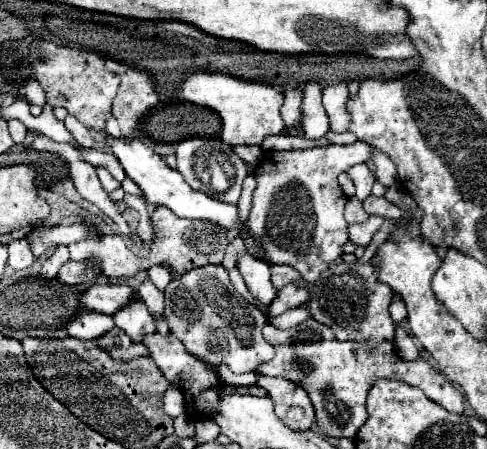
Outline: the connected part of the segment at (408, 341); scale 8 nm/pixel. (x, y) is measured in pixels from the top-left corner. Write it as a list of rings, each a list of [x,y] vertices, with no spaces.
[[[396,326],[396,340],[394,340],[394,344],[396,344],[396,352],[398,352],[398,356],[402,360],[410,362],[410,360],[418,360],[420,358],[420,352],[414,346],[412,336],[402,326]]]

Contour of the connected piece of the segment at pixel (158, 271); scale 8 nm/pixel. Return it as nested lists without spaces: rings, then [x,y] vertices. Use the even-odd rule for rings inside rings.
[[[158,264],[158,266],[152,266],[148,270],[148,278],[160,291],[164,291],[170,280],[172,280],[172,272],[166,266]]]

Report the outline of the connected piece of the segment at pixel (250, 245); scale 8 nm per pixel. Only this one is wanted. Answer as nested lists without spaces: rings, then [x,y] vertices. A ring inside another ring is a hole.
[[[108,136],[108,144],[110,144],[114,156],[122,162],[122,166],[124,166],[128,178],[132,178],[132,180],[140,186],[144,198],[146,198],[150,204],[154,204],[154,206],[166,206],[166,208],[170,208],[176,216],[182,216],[182,218],[188,218],[188,220],[208,220],[208,222],[212,222],[212,224],[216,224],[216,226],[220,226],[220,228],[224,228],[224,230],[238,228],[238,234],[240,234],[240,238],[242,238],[242,242],[244,242],[244,246],[246,246],[246,252],[248,252],[250,256],[254,256],[254,258],[266,260],[266,256],[264,256],[264,244],[262,244],[260,238],[256,238],[254,234],[248,234],[246,222],[240,218],[240,212],[238,212],[236,206],[218,202],[218,200],[206,196],[204,192],[192,190],[192,188],[184,182],[182,174],[178,174],[178,170],[170,168],[170,166],[168,166],[152,148],[148,148],[140,138],[122,140],[122,138],[110,138],[110,136]]]

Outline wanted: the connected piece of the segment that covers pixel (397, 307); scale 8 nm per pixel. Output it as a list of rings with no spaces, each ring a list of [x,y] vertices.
[[[394,294],[394,298],[392,298],[392,304],[390,304],[390,316],[392,316],[392,320],[394,320],[396,324],[400,324],[400,322],[406,318],[404,300],[402,300],[398,294]]]

